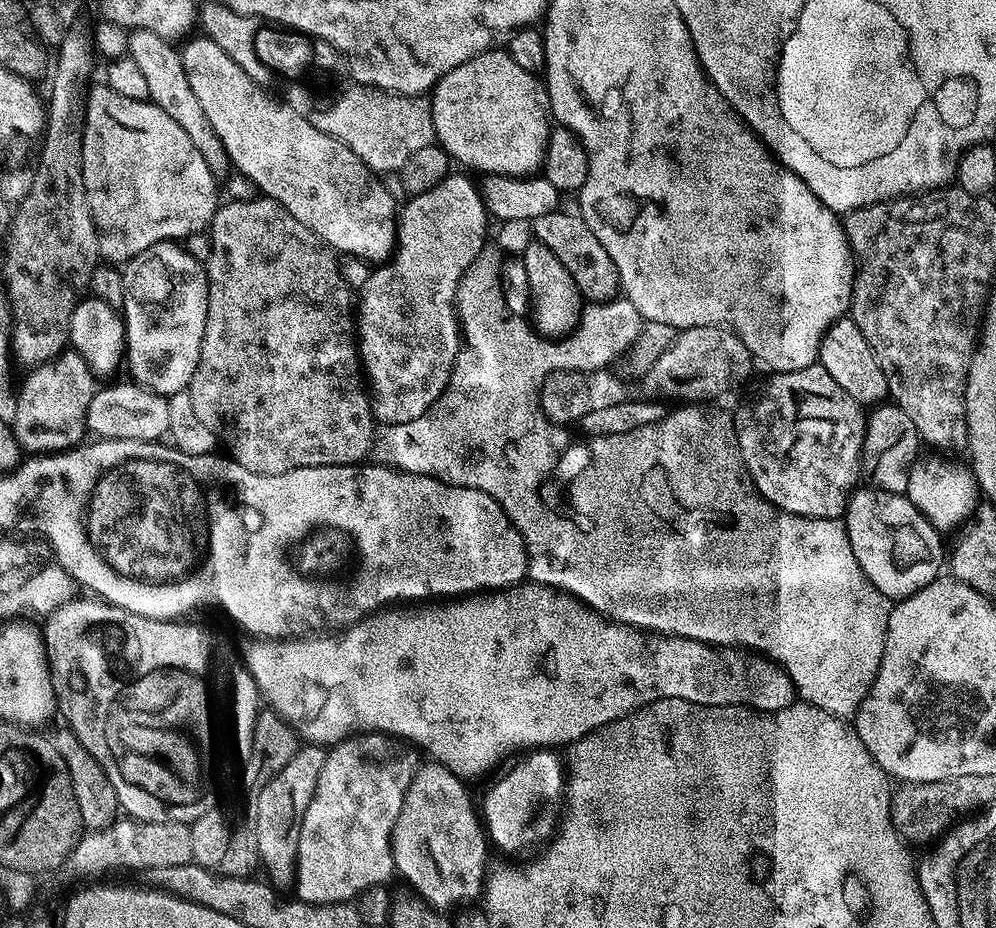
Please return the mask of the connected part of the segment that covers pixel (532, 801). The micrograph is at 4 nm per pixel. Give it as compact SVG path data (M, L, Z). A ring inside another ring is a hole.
M552 750L529 751L521 764L514 765L497 784L489 786L488 793L484 796L484 808L482 804L482 820L495 847L497 844L504 852L518 851L528 836L532 819L536 816L536 804L554 799L559 792L561 795L566 776L562 771L562 760L556 755Z

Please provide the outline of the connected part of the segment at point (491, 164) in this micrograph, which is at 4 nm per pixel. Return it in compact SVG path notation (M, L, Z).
M489 50L462 62L445 74L431 89L430 103L436 140L453 161L477 168L480 174L493 176L526 176L544 167L548 139L554 127L554 109L548 101L548 89L541 77L514 62L508 51Z

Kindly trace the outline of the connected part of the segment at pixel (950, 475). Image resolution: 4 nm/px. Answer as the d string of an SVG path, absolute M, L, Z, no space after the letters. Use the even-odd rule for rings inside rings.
M937 457L928 460L922 458L912 465L905 495L933 527L946 532L956 527L959 529L975 512L980 500L980 489L967 465L952 462L950 458Z

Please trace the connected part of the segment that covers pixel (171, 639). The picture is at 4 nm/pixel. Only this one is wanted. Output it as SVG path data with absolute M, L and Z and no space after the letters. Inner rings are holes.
M73 598L64 604L59 604L53 612L47 613L42 637L44 654L48 657L48 674L51 677L52 695L58 701L59 715L64 715L67 727L72 731L78 742L82 744L94 758L101 771L108 779L117 805L124 808L129 817L137 822L182 822L188 824L197 820L202 814L217 807L221 802L220 795L239 778L240 772L261 759L261 745L256 745L256 727L260 724L260 704L262 705L262 688L256 677L246 667L243 659L231 656L222 645L204 628L198 628L188 622L173 622L171 620L151 620L133 612L126 612L123 608L116 608L113 604L101 602L96 598L80 600ZM96 632L104 636L104 645L96 645Z

